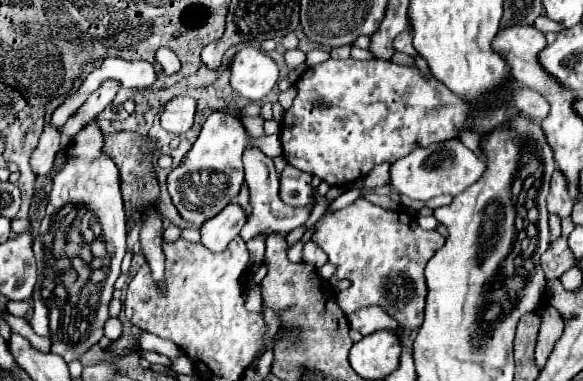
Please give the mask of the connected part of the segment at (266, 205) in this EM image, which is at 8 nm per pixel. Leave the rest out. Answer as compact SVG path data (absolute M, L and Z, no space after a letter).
M246 149L244 151L244 179L246 179L246 185L250 187L250 205L252 205L252 213L246 217L246 223L240 231L240 237L244 241L250 241L258 235L272 235L272 231L280 231L280 235L288 235L292 229L300 227L312 207L290 207L290 205L284 205L278 197L278 187L276 187L276 179L278 179L278 171L272 163L270 157L266 157L262 151L258 149Z

